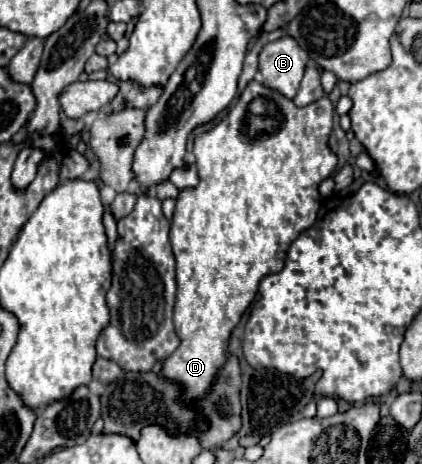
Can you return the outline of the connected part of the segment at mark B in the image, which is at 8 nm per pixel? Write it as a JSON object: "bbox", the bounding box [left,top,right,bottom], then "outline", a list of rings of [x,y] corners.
{"bbox":[258,38,308,98],"outline":[[[280,38],[268,42],[258,60],[258,68],[264,76],[264,86],[280,92],[286,98],[294,98],[304,76],[308,54],[292,42],[292,38]]]}

